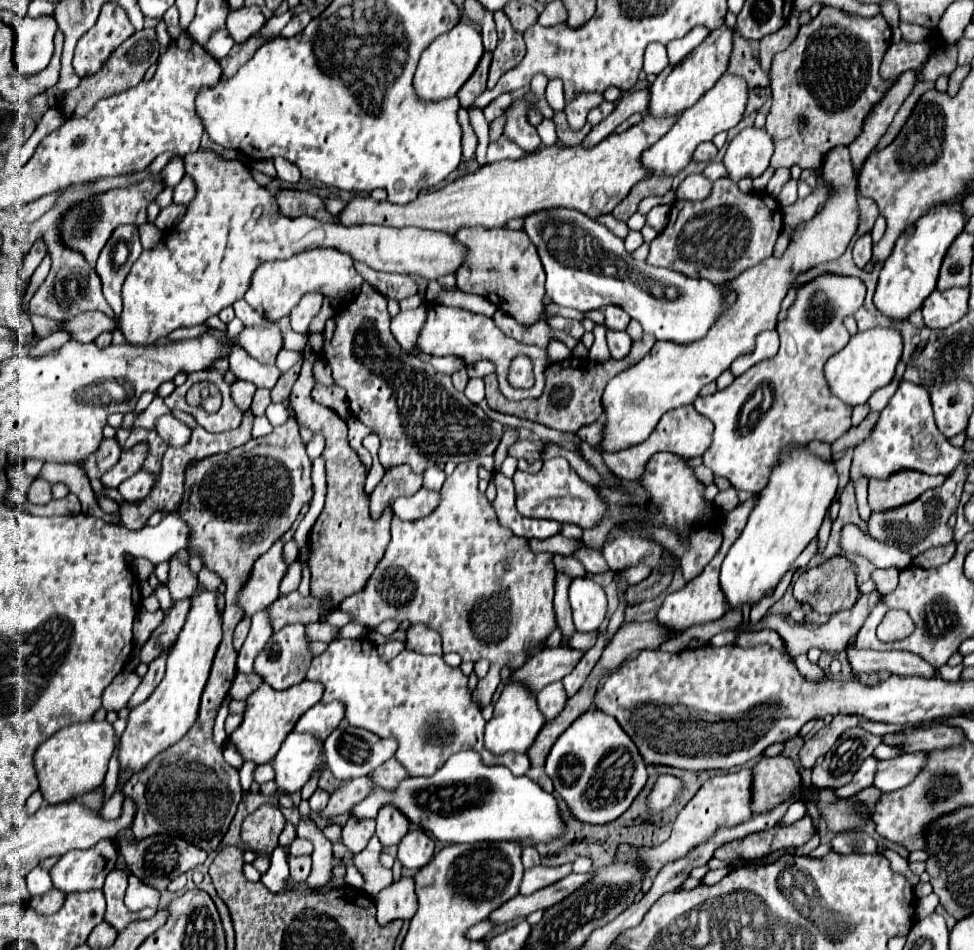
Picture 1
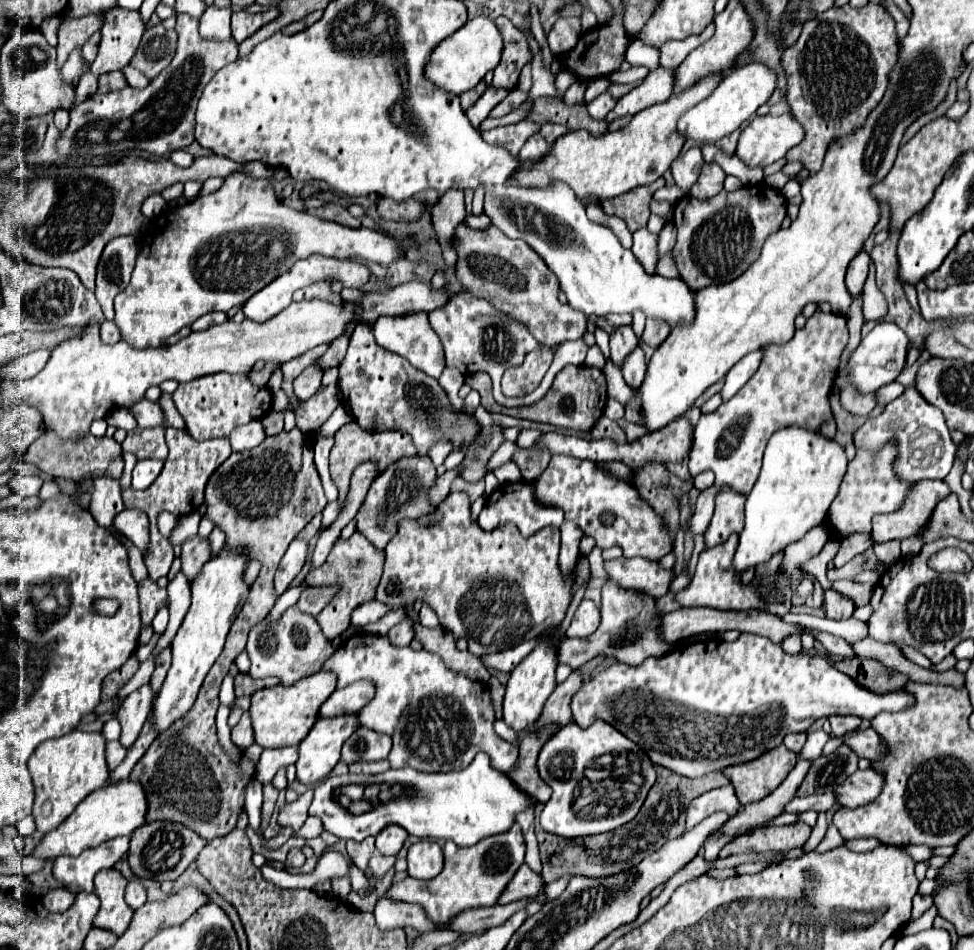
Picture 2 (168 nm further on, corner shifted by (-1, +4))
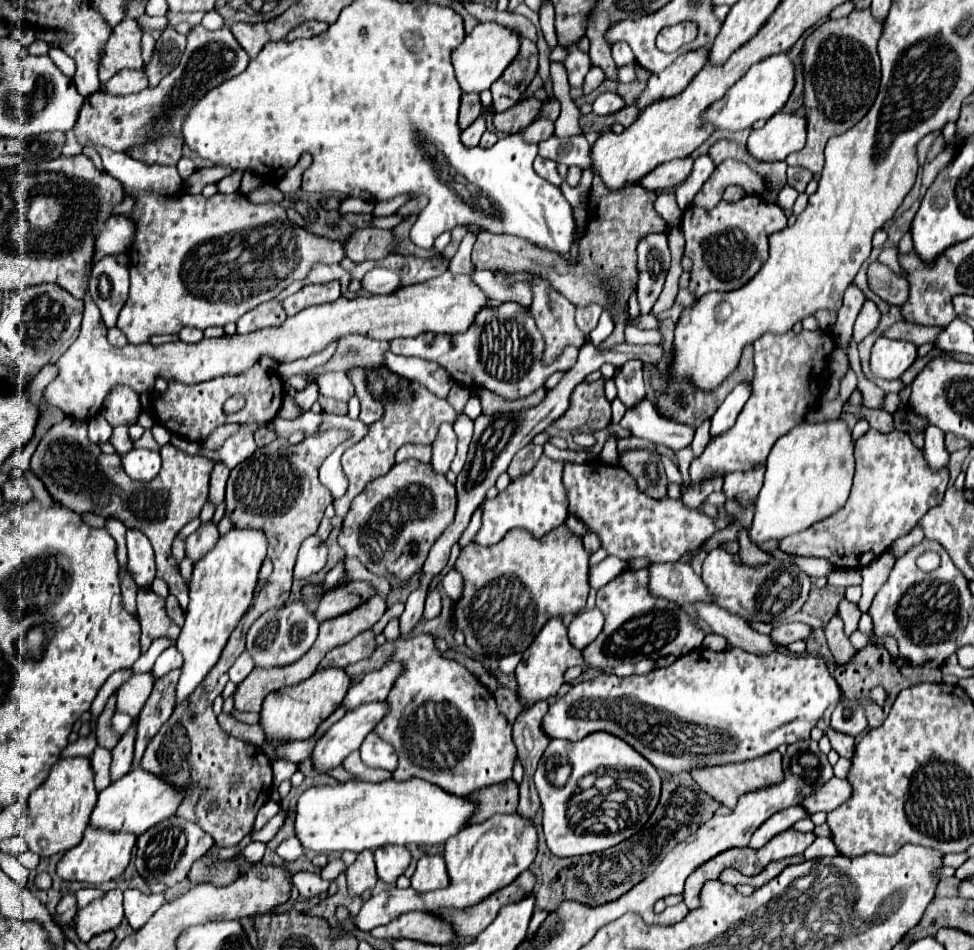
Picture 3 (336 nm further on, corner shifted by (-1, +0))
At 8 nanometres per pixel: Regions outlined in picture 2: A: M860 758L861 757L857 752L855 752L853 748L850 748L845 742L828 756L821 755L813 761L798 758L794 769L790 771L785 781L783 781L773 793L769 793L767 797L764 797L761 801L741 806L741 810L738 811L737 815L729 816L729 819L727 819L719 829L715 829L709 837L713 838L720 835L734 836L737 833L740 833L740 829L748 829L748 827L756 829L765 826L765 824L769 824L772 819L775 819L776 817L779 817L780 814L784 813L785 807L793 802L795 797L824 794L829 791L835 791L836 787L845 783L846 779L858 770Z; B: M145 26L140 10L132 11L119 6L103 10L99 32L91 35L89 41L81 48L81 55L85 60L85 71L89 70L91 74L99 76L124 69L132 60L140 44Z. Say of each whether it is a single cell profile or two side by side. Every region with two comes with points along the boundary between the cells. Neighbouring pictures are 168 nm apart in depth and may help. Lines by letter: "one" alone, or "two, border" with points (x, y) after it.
A: two, border (812, 761), (797, 789), (797, 795)
B: two, border (99, 32), (96, 52), (90, 62), (89, 69)

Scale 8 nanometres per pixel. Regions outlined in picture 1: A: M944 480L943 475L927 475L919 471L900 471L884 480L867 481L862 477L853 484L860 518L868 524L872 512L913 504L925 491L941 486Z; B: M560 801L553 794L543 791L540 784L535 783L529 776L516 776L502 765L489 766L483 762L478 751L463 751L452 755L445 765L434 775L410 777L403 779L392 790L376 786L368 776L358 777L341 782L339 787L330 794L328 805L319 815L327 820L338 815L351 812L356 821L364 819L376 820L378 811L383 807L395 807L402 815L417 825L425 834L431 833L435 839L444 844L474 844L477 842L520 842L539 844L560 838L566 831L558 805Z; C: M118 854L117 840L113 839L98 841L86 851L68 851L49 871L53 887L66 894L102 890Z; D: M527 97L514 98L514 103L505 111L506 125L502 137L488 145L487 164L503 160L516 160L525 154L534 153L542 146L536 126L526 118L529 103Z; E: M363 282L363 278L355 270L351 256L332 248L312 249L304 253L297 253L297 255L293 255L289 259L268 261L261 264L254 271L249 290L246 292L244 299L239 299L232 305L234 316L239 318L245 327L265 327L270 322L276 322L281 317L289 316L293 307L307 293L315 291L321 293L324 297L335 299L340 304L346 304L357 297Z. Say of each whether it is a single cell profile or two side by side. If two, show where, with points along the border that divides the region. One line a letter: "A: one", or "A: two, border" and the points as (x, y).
A: two, border (868, 481), (867, 502), (871, 512)
B: two, border (374, 784), (370, 791), (351, 808), (351, 811)
C: one
D: two, border (503, 135), (510, 138), (526, 153)
E: two, border (244, 298), (254, 310), (270, 321)

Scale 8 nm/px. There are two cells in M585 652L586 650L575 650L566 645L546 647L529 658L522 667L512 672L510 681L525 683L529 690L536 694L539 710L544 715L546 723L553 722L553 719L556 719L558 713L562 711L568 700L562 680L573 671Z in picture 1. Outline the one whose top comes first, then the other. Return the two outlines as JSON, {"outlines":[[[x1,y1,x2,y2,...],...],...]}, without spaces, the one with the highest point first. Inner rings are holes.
{"outlines":[[[566,645,546,647,529,658,522,667,514,670,510,681,525,683,536,694,542,687,569,675,585,652,586,650,575,650]],[[562,680,550,683,536,693,539,710,544,715,546,723,553,722,568,700]]]}

